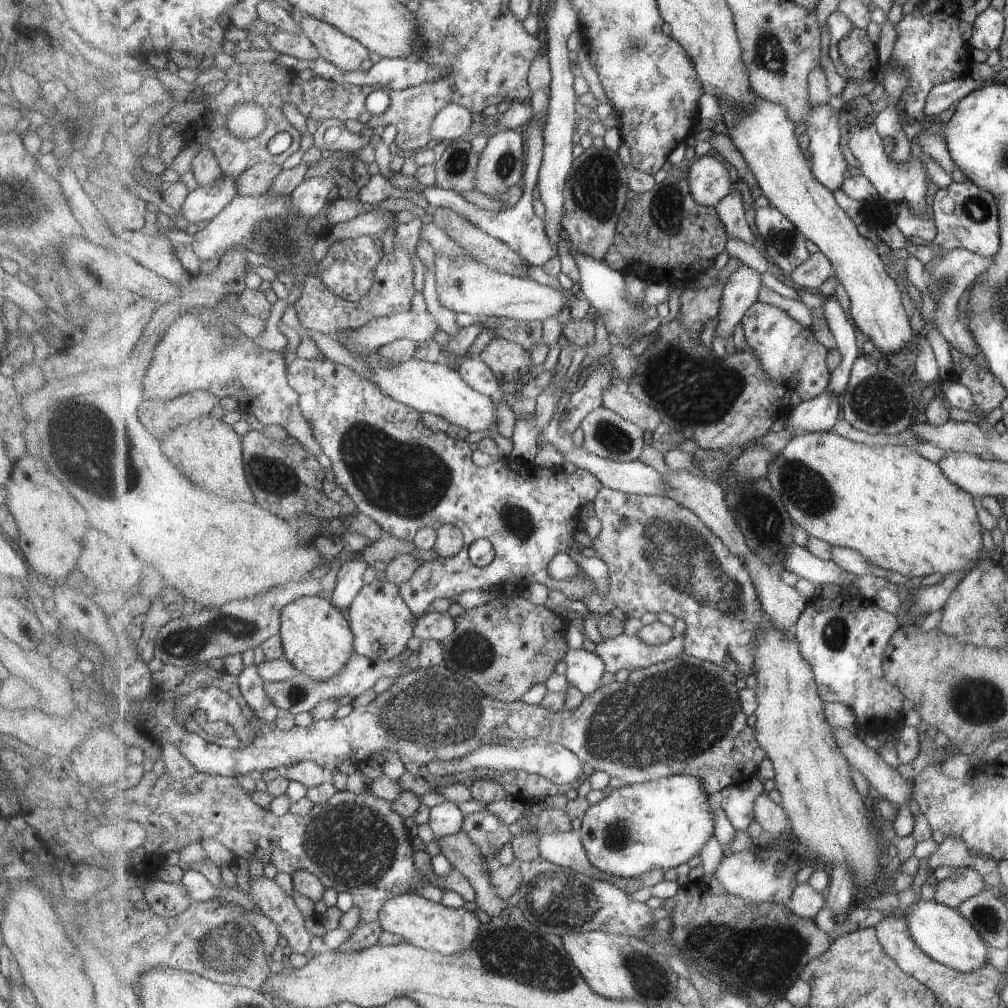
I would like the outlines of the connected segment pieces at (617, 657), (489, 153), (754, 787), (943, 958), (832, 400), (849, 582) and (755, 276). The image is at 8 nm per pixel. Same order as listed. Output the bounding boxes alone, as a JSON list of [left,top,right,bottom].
[[595,634,683,674],[477,129,526,199],[718,774,763,832],[903,898,989,974],[785,389,841,436],[783,544,857,589],[714,265,763,343]]

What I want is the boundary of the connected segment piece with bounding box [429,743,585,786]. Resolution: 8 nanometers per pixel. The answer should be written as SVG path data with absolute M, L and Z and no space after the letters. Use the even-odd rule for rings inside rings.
M539 744L512 748L506 745L485 745L479 750L474 751L472 755L467 756L467 761L450 760L450 761L433 761L429 762L429 773L433 776L440 776L445 779L451 774L458 772L487 768L489 770L497 770L497 772L505 772L505 770L527 770L527 772L537 773L547 778L551 782L561 786L574 784L585 774L585 764L583 760L569 748L561 746L561 744Z

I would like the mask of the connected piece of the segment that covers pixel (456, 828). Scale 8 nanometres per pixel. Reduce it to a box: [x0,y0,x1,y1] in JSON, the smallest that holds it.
[428,801,465,839]

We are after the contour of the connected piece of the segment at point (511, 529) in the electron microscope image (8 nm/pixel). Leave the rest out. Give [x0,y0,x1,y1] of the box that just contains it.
[288,357,604,618]

